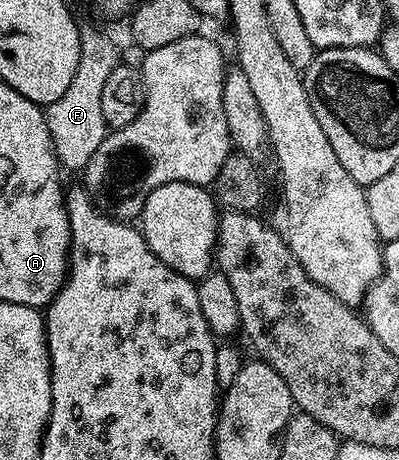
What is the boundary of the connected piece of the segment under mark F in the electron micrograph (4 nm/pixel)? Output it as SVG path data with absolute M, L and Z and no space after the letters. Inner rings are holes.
M84 22L79 25L78 32L81 35L80 61L75 77L63 97L47 105L45 113L59 165L65 171L68 169L80 172L85 169L92 154L100 148L106 135L109 135L110 127L103 112L104 85L112 70L121 63L122 56L115 42L100 33L96 27Z

